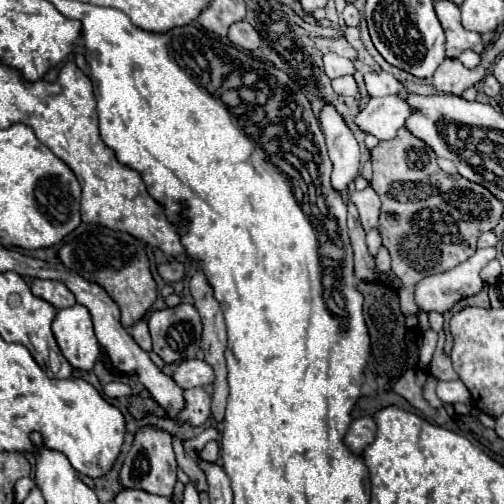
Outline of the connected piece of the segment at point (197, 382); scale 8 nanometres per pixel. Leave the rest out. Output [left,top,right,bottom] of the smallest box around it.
[171,360,215,390]

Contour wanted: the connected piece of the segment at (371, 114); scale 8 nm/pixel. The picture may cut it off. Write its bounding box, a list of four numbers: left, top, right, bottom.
[357,94,413,140]

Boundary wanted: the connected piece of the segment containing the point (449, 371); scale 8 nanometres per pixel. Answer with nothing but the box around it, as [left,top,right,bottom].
[429,332,457,380]

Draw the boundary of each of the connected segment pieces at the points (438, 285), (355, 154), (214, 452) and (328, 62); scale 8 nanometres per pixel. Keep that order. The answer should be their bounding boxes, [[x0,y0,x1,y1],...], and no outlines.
[[415,248,495,312],[319,102,359,192],[199,442,219,462],[323,54,355,80]]

